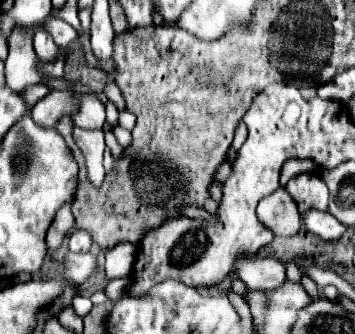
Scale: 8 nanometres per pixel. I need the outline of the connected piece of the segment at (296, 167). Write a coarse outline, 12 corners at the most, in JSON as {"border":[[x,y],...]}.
{"border":[[291,158],[282,166],[280,184],[285,186],[295,174],[313,172],[311,159]]}

